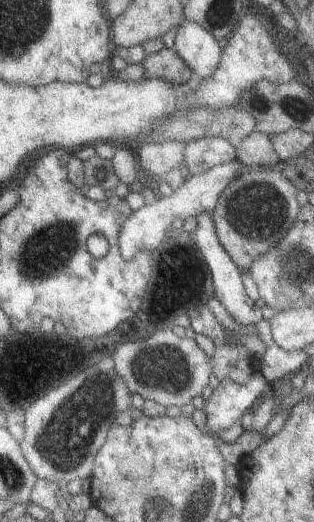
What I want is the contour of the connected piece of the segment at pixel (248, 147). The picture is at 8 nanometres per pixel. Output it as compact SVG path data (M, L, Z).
M259 131L251 132L236 150L236 160L248 168L272 167L281 160L273 148L270 135Z

